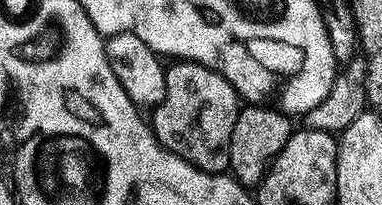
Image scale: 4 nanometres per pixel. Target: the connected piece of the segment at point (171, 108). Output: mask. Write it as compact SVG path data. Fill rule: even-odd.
M170 62L165 68L165 76L167 93L163 101L151 111L151 126L155 137L171 153L183 157L183 161L195 165L200 171L210 171L212 175L228 172L231 133L235 129L239 110L239 96L236 89L222 77L220 71L212 71L210 67L204 67L201 63Z

